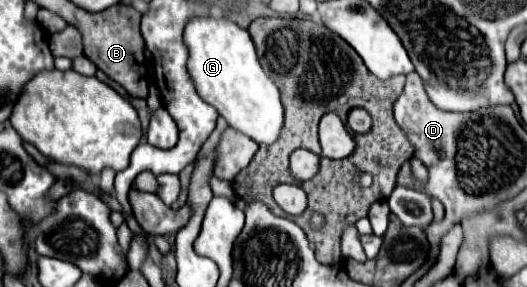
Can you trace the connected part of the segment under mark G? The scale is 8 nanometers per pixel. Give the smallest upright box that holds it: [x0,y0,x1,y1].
[184,18,284,144]

